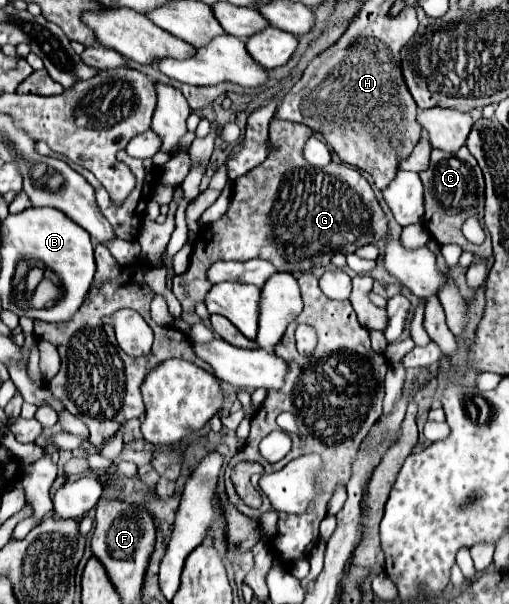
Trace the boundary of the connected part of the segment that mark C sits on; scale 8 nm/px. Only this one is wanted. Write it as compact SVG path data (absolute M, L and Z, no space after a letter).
M461 148L457 154L433 150L429 168L425 172L419 172L419 176L425 188L423 224L431 232L431 236L439 244L459 244L463 250L473 252L479 258L491 258L493 256L491 244L475 246L461 232L461 226L469 216L483 222L483 208L485 208L485 182L483 182L481 168L477 160L471 156L471 152L467 148Z

